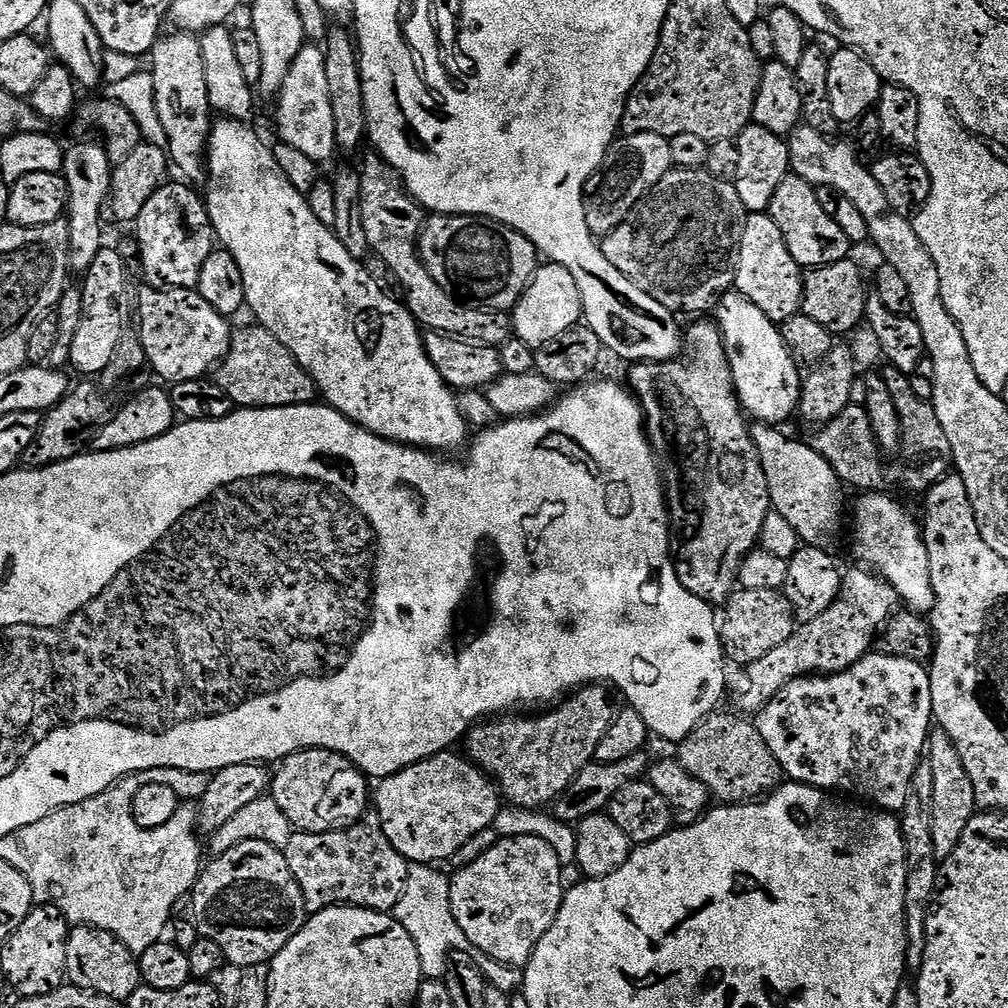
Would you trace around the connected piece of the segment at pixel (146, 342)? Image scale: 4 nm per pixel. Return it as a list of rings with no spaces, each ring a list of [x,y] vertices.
[[[168,288],[156,290],[160,292],[144,292],[138,296],[138,329],[142,346],[145,348],[147,367],[156,371],[162,379],[168,380],[169,385],[203,380],[219,365],[232,345],[234,328],[231,328],[229,317],[222,315],[206,298],[202,298],[199,291],[186,288]]]

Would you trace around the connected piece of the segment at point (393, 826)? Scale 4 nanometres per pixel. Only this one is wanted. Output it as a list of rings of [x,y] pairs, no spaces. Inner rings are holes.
[[[453,751],[440,752],[438,755],[431,756],[428,759],[420,760],[418,763],[411,764],[410,767],[406,767],[401,771],[394,773],[387,777],[383,777],[377,784],[379,784],[377,790],[375,787],[374,790],[374,810],[376,808],[378,812],[378,821],[379,827],[382,832],[386,834],[386,838],[391,845],[394,846],[400,854],[402,854],[409,863],[416,864],[440,864],[438,862],[445,860],[449,861],[454,853],[462,848],[474,837],[474,835],[481,833],[482,830],[491,827],[494,823],[494,820],[502,809],[502,800],[500,797],[499,789],[495,786],[495,783],[489,778],[488,774],[484,772],[483,769],[479,769],[473,764],[470,760],[466,759],[463,755],[456,755]]]

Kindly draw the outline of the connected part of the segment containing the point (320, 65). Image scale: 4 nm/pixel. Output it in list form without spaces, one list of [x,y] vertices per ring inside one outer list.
[[[312,42],[305,43],[290,66],[290,74],[282,86],[276,106],[276,128],[283,143],[294,146],[294,150],[302,150],[306,158],[317,162],[337,155],[334,106],[330,106],[330,82],[326,82],[323,47]]]

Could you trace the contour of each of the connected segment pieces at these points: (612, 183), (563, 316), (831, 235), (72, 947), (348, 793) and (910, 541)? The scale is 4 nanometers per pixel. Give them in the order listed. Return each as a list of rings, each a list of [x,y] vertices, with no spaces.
[[[633,132],[613,140],[600,169],[584,187],[586,226],[590,226],[593,236],[603,238],[613,232],[636,211],[637,204],[647,196],[651,188],[658,186],[660,179],[672,171],[673,167],[669,137],[653,132]]]
[[[541,263],[511,313],[515,339],[528,344],[533,350],[541,348],[546,342],[577,327],[581,323],[583,310],[584,299],[580,297],[580,287],[578,282],[574,282],[574,274],[570,274],[570,270],[561,264]]]
[[[789,174],[778,186],[772,199],[770,215],[782,230],[782,238],[801,269],[811,270],[813,268],[825,268],[834,262],[842,262],[849,259],[851,248],[854,248],[853,241],[849,240],[847,234],[826,214],[822,206],[817,189],[807,184],[804,179],[795,174]]]
[[[76,926],[69,931],[66,966],[71,987],[111,1000],[126,1002],[134,994],[134,990],[142,987],[137,953],[131,952],[119,938],[101,928]]]
[[[305,748],[303,752],[284,757],[277,768],[280,769],[275,769],[270,785],[270,796],[281,807],[282,813],[286,814],[293,829],[301,832],[333,832],[365,819],[364,811],[370,808],[369,777],[342,754],[325,748]]]
[[[876,490],[869,491],[856,504],[856,552],[865,560],[867,567],[873,573],[879,574],[883,580],[895,590],[897,597],[904,600],[909,609],[917,614],[931,613],[936,595],[930,582],[930,562],[928,551],[924,545],[924,534],[919,523],[912,521],[912,516],[896,500],[888,496],[879,496]]]

